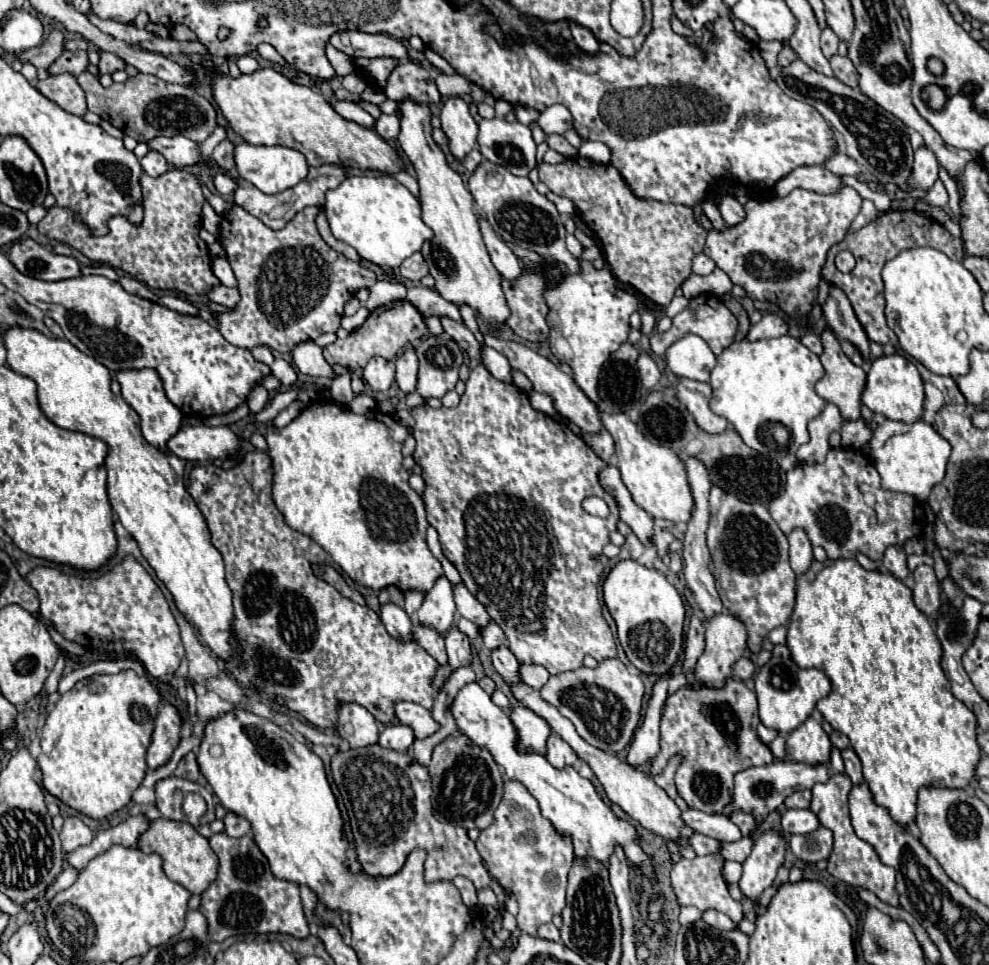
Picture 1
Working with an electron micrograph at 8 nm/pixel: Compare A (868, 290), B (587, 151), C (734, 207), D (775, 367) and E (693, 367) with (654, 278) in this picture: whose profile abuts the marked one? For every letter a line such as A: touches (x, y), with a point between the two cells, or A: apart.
A: apart
B: touches (593, 161)
C: apart
D: apart
E: apart

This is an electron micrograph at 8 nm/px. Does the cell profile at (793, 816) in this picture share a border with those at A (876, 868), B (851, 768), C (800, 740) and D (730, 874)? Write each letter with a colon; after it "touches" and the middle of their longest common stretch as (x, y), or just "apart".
A: touches (816, 815)
B: apart
C: apart
D: apart

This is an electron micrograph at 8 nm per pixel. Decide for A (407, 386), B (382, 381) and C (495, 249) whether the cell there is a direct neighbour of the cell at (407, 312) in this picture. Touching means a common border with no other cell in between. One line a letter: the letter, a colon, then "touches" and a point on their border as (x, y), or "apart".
A: touches (401, 351)
B: touches (373, 357)
C: apart

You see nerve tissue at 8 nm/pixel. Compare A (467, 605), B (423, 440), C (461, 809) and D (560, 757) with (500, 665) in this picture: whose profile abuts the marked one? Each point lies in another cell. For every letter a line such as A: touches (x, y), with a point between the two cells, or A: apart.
A: apart
B: touches (513, 654)
C: apart
D: apart

